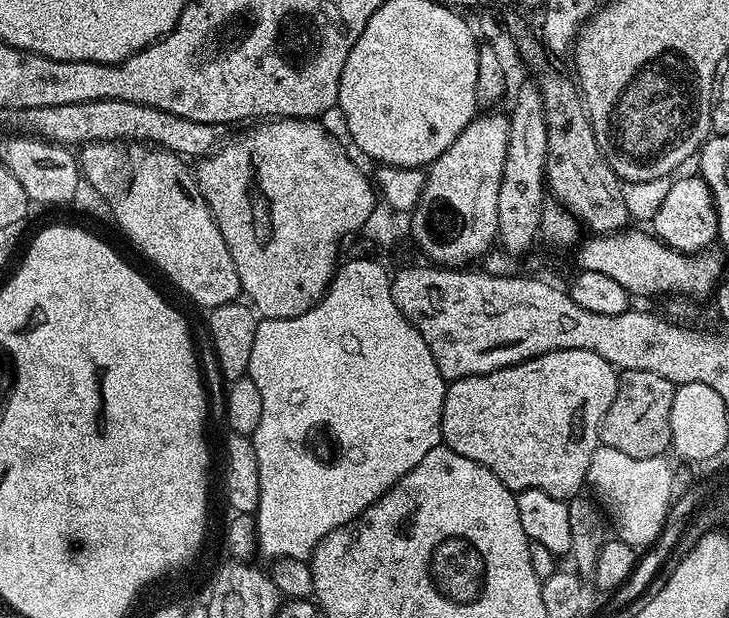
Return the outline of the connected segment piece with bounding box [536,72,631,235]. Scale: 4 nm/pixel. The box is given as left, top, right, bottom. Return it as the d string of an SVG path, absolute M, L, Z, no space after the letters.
M544 72L536 80L543 102L547 126L547 166L545 179L549 191L572 213L581 225L597 235L623 231L631 216L626 210L622 182L606 162L577 85L558 72Z

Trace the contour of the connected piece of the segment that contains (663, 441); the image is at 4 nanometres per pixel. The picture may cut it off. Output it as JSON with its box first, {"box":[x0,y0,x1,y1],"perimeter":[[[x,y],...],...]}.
{"box":[600,370,676,458],"perimeter":[[[650,370],[621,371],[619,378],[618,394],[614,394],[614,402],[600,423],[600,444],[630,454],[630,458],[665,455],[672,447],[670,410],[676,388],[662,374]]]}

